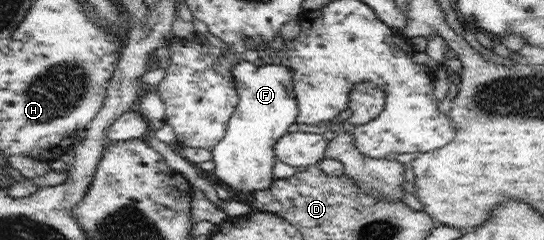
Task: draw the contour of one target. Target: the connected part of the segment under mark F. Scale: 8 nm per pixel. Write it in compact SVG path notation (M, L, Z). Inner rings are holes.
M269 58L266 64L258 66L248 62L247 59L233 65L232 73L236 90L239 92L239 102L229 119L223 139L210 150L213 155L211 160L215 162L213 174L220 184L225 184L239 193L247 194L248 191L269 190L269 186L275 179L273 178L274 161L277 159L274 153L275 143L291 130L289 126L296 122L298 115L291 70L284 61Z

